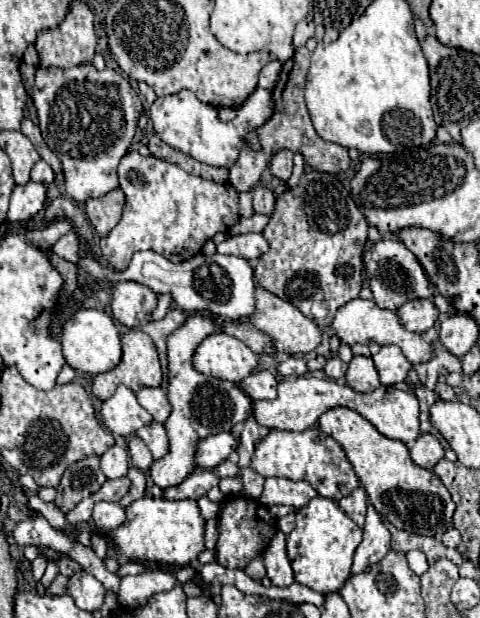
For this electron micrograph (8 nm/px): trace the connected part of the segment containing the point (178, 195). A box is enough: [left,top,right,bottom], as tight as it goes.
[100,151,240,271]

